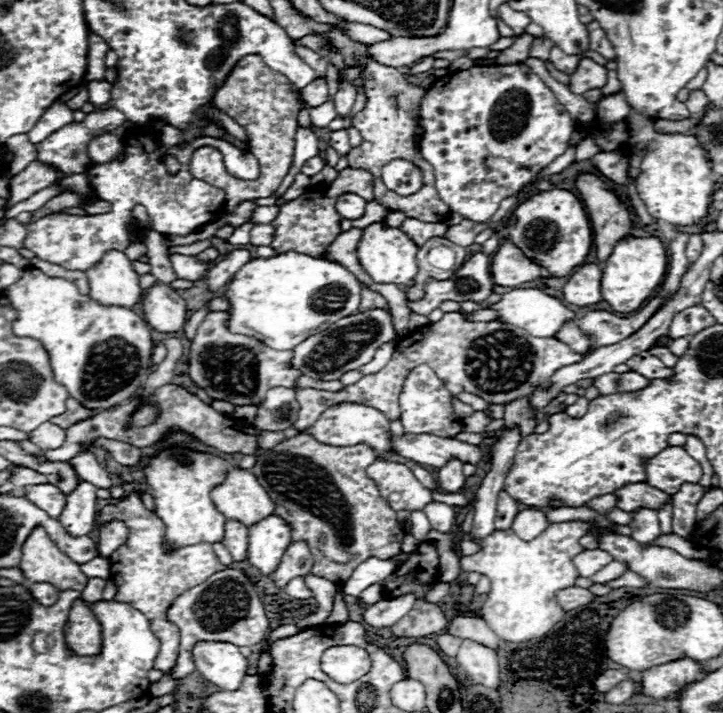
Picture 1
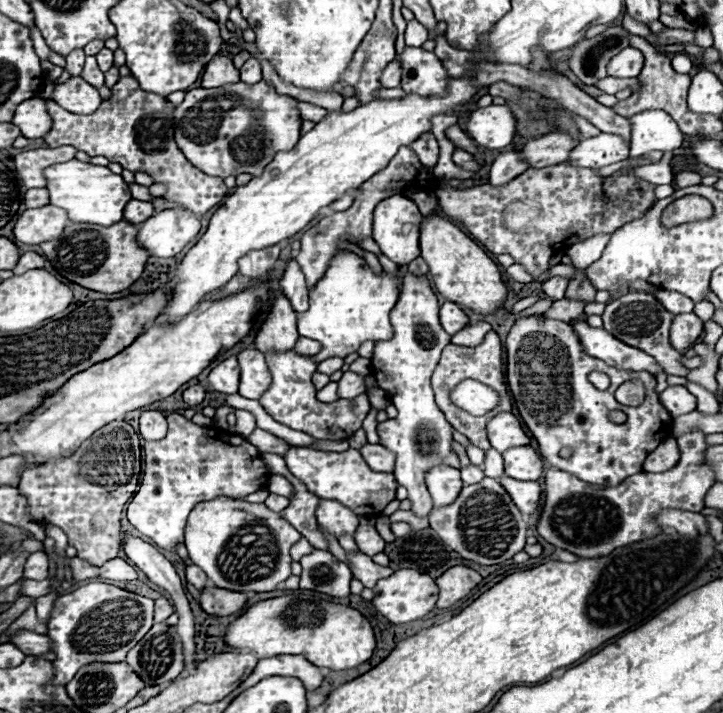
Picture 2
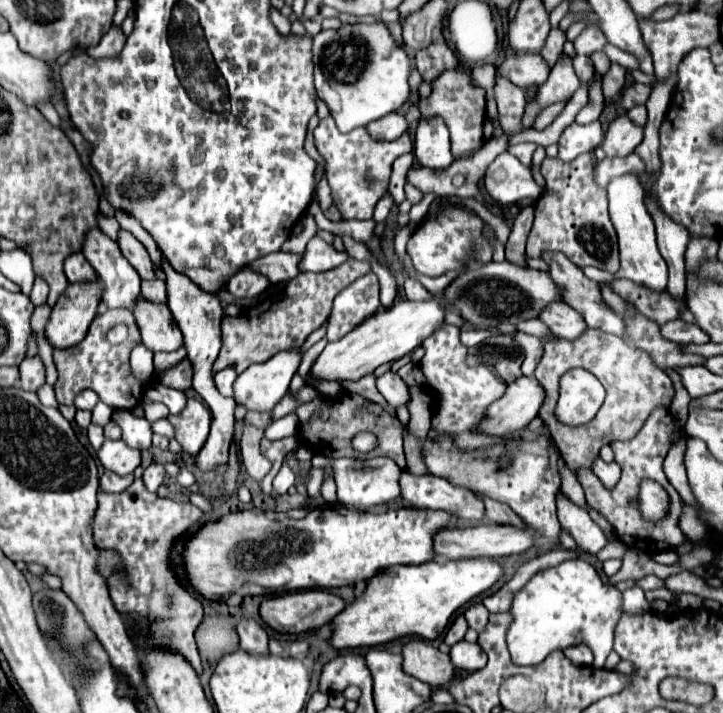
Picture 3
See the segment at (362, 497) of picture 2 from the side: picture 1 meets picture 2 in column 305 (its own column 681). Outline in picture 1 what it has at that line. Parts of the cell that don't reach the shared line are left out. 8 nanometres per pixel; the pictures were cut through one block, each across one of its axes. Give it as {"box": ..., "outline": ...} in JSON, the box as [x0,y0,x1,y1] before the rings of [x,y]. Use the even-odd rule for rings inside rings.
{"box":[644,446,702,494],"outline":[[[670,446],[644,464],[646,482],[666,494],[676,494],[684,482],[700,482],[702,466],[682,446]]]}

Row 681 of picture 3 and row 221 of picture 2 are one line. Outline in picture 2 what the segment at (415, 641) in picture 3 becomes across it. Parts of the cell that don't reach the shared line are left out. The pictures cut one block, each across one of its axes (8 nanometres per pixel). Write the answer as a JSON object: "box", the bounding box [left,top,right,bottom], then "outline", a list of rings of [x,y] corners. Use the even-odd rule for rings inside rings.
{"box":[420,214,506,314],"outline":[[[438,214],[424,216],[420,224],[420,250],[422,258],[430,266],[432,280],[436,290],[450,298],[450,302],[462,304],[470,310],[490,314],[500,308],[506,300],[506,284],[502,282],[502,274],[498,266],[486,256],[486,252],[472,242],[456,224]]]}

